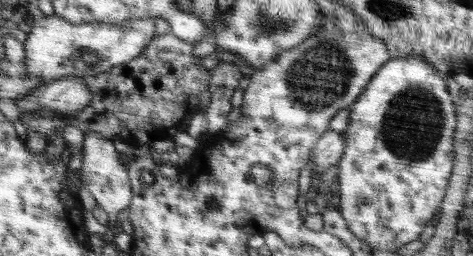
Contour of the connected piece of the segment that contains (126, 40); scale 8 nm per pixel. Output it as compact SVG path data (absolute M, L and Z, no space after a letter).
M44 17L34 23L32 31L28 35L24 45L26 53L25 65L27 75L42 77L46 83L64 77L94 77L105 73L112 67L122 63L131 62L132 59L142 54L142 51L150 44L150 41L157 37L155 24L157 19L128 19L125 23L82 23L73 25L66 22L62 17Z

